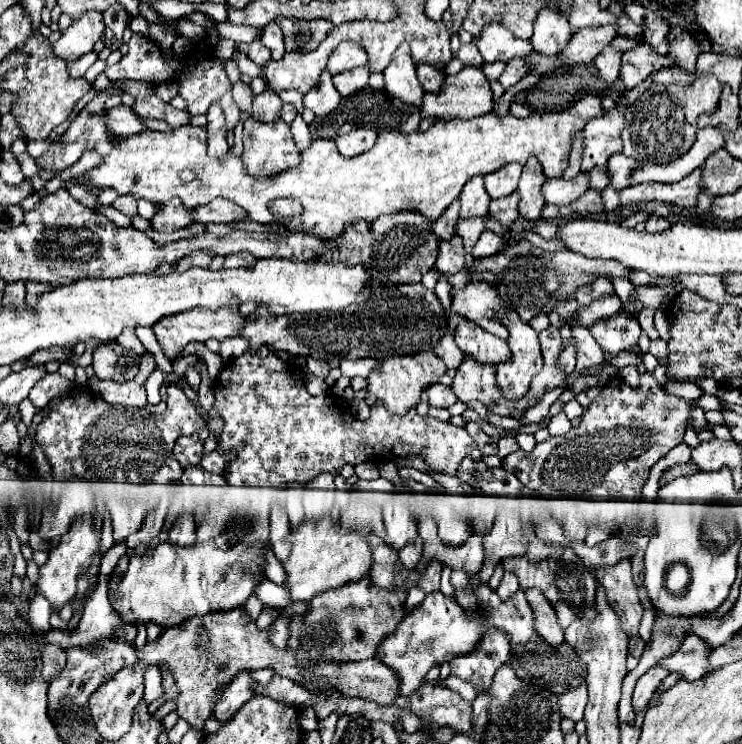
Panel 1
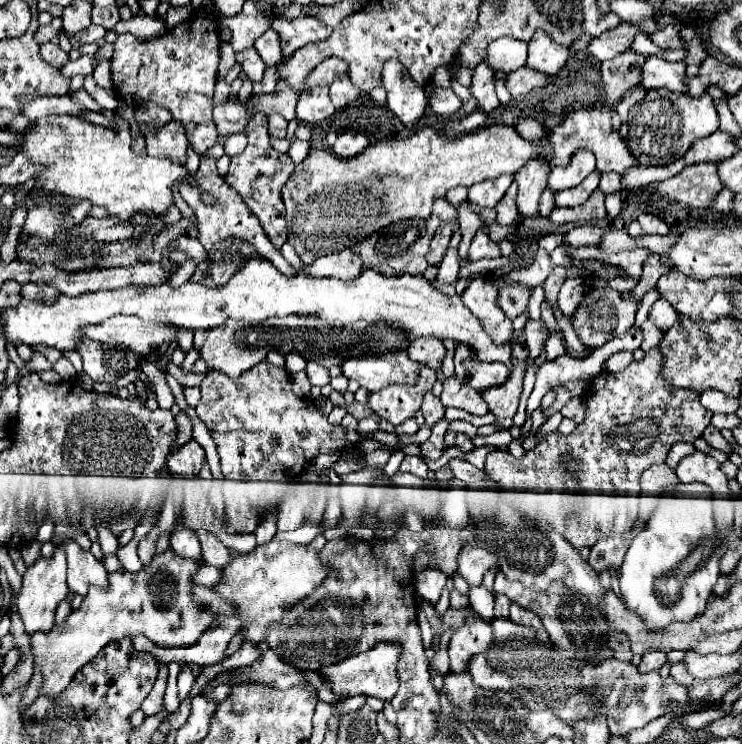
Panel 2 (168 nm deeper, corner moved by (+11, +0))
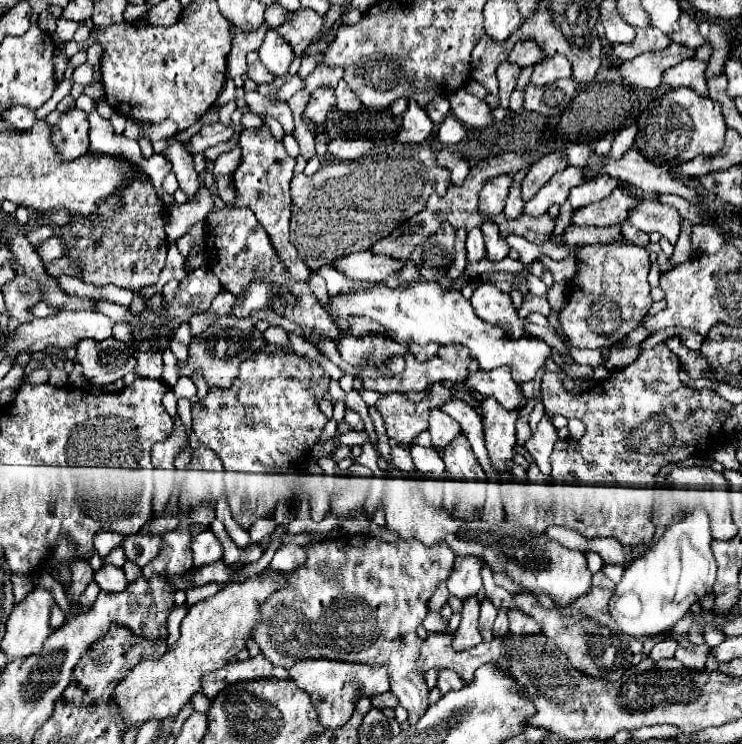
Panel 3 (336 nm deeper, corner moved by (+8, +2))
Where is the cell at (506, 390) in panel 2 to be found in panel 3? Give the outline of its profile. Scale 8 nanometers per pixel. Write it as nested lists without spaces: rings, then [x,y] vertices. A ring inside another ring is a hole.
[[[493,397],[481,403],[481,419],[485,427],[485,447],[491,459],[493,471],[509,473],[515,457],[515,421],[517,411],[511,413],[499,405]]]

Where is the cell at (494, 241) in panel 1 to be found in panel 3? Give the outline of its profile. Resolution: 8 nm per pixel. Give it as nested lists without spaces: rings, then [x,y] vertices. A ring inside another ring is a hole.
[[[485,221],[481,225],[483,237],[485,237],[485,247],[487,247],[487,259],[489,261],[501,261],[507,257],[509,253],[509,245],[505,243],[505,239],[499,233],[499,227],[493,221]]]

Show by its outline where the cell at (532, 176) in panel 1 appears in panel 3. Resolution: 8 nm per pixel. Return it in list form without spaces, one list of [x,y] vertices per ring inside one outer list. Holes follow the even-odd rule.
[[[551,153],[545,155],[543,159],[539,159],[537,163],[533,163],[527,171],[527,177],[521,185],[521,193],[523,193],[523,201],[529,201],[531,197],[535,197],[535,193],[557,173],[563,171],[565,167],[569,167],[567,159],[561,153]]]

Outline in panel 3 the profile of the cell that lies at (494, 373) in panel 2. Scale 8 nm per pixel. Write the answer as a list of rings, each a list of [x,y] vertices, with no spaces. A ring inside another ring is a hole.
[[[499,367],[493,371],[473,371],[469,373],[469,379],[465,385],[485,397],[495,397],[505,409],[521,409],[529,403],[529,399],[523,395],[521,387],[515,385],[511,379],[511,371],[507,367]]]

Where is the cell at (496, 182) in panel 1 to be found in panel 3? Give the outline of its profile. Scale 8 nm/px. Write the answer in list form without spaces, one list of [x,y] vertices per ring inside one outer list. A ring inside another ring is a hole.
[[[497,175],[489,181],[485,181],[485,185],[479,193],[479,211],[489,217],[503,213],[509,187],[511,187],[509,175]]]

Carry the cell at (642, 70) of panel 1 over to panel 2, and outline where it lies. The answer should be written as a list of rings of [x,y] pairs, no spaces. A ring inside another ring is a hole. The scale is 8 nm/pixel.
[[[648,55],[642,67],[642,85],[646,89],[654,89],[654,87],[664,87],[670,91],[678,91],[684,93],[686,85],[684,85],[684,63],[682,61],[666,61],[658,55]]]

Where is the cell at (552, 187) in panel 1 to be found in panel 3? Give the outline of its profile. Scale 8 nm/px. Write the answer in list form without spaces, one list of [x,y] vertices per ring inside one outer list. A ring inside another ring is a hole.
[[[597,175],[591,181],[585,181],[583,185],[577,185],[575,189],[571,189],[569,193],[569,201],[575,209],[581,209],[585,205],[597,203],[601,199],[607,197],[607,193],[611,193],[613,189],[617,189],[621,183],[615,177],[607,177],[607,175]]]

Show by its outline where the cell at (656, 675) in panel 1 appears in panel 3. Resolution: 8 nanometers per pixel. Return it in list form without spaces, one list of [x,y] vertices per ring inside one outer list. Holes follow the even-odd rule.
[[[667,639],[667,641],[661,641],[661,643],[657,643],[653,649],[651,649],[651,659],[653,661],[659,661],[659,659],[671,659],[673,655],[675,655],[675,651],[677,651],[677,647],[679,647],[679,643],[677,641],[671,641],[671,639]]]

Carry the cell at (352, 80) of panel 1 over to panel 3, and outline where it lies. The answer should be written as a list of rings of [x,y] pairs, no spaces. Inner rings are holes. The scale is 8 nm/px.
[[[341,79],[337,89],[335,89],[335,95],[337,95],[337,109],[343,111],[343,113],[355,113],[361,109],[361,101],[359,97],[347,87],[347,83]]]

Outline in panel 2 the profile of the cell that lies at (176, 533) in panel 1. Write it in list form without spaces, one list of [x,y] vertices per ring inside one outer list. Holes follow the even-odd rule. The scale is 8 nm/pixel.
[[[174,529],[170,533],[170,549],[180,557],[190,557],[190,559],[200,559],[202,555],[198,537],[190,529]]]

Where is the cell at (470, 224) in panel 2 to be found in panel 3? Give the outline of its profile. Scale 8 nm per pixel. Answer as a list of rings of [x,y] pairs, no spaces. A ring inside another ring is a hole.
[[[479,227],[467,233],[467,259],[469,261],[485,259],[485,243],[483,243],[483,233],[479,231]]]

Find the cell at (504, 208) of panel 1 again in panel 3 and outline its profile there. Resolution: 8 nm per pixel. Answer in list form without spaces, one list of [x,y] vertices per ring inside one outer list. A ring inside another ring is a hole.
[[[525,169],[517,171],[513,177],[513,185],[509,189],[509,197],[507,197],[507,205],[505,205],[505,215],[507,219],[517,219],[523,213],[523,205],[525,201],[521,199],[521,181],[525,177]]]

